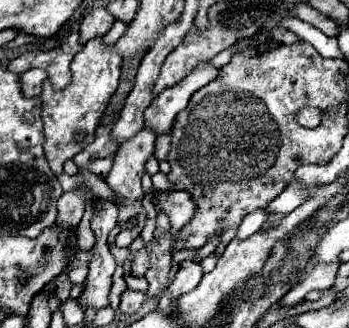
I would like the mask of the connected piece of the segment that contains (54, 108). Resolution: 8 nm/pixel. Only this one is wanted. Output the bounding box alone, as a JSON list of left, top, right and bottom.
[42,38,120,176]

